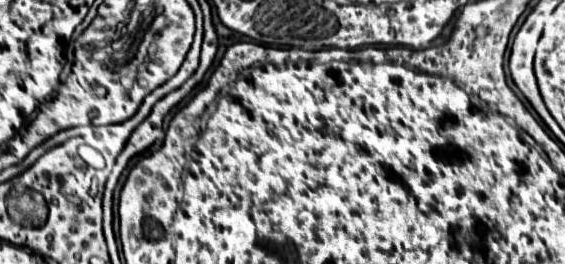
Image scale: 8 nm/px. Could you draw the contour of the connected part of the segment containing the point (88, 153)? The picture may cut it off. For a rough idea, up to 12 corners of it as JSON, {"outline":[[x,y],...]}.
{"outline":[[80,140],[78,156],[94,168],[104,172],[106,158],[90,144]]}

